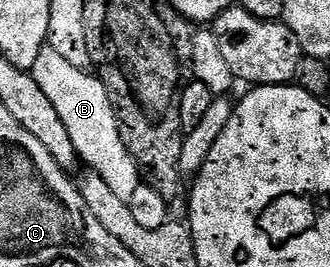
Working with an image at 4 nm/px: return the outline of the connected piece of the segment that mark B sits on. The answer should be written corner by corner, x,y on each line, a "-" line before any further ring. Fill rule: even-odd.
50,44
44,46
41,56
37,56
33,73
37,84
41,84
41,92
49,96
65,128
69,128
70,139
80,159
84,163
87,161
91,165
88,167
99,174
101,180
105,180
105,184
109,184
109,188
121,196
121,200
130,203
139,190
139,182
141,186
141,171
121,140
119,121
107,86
90,69
83,69
65,60
65,56
61,56

